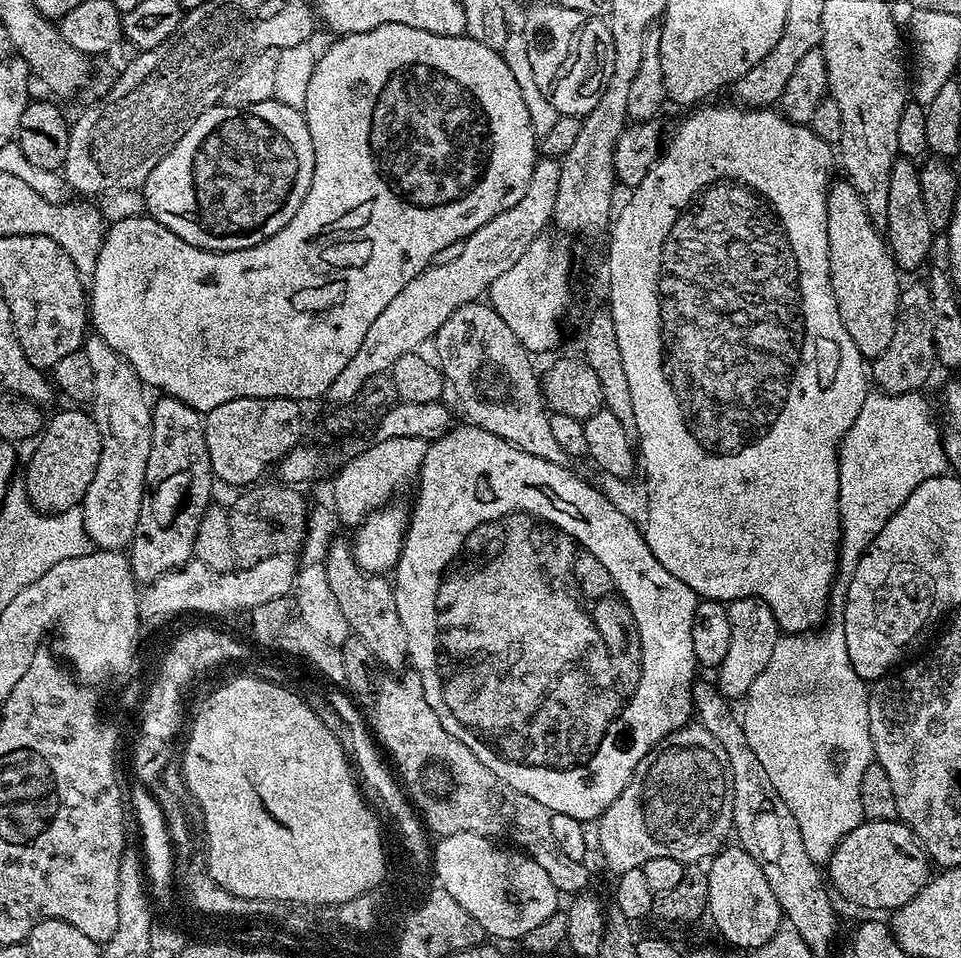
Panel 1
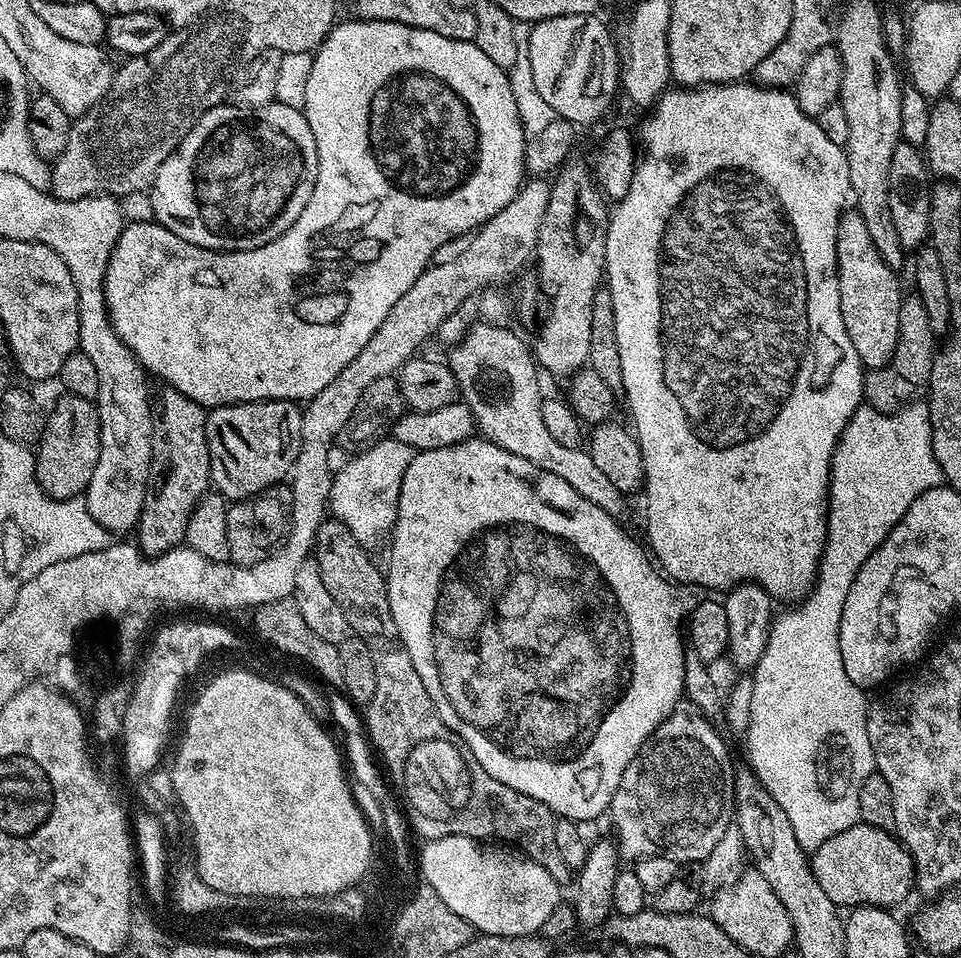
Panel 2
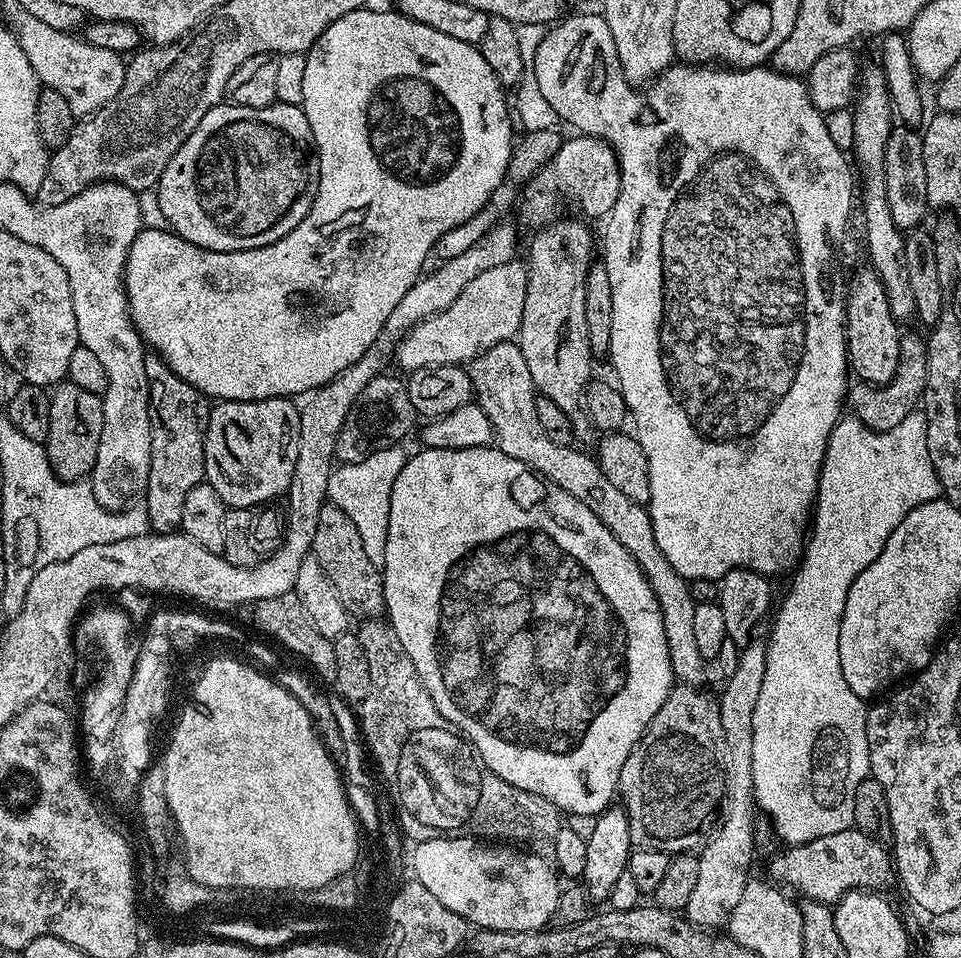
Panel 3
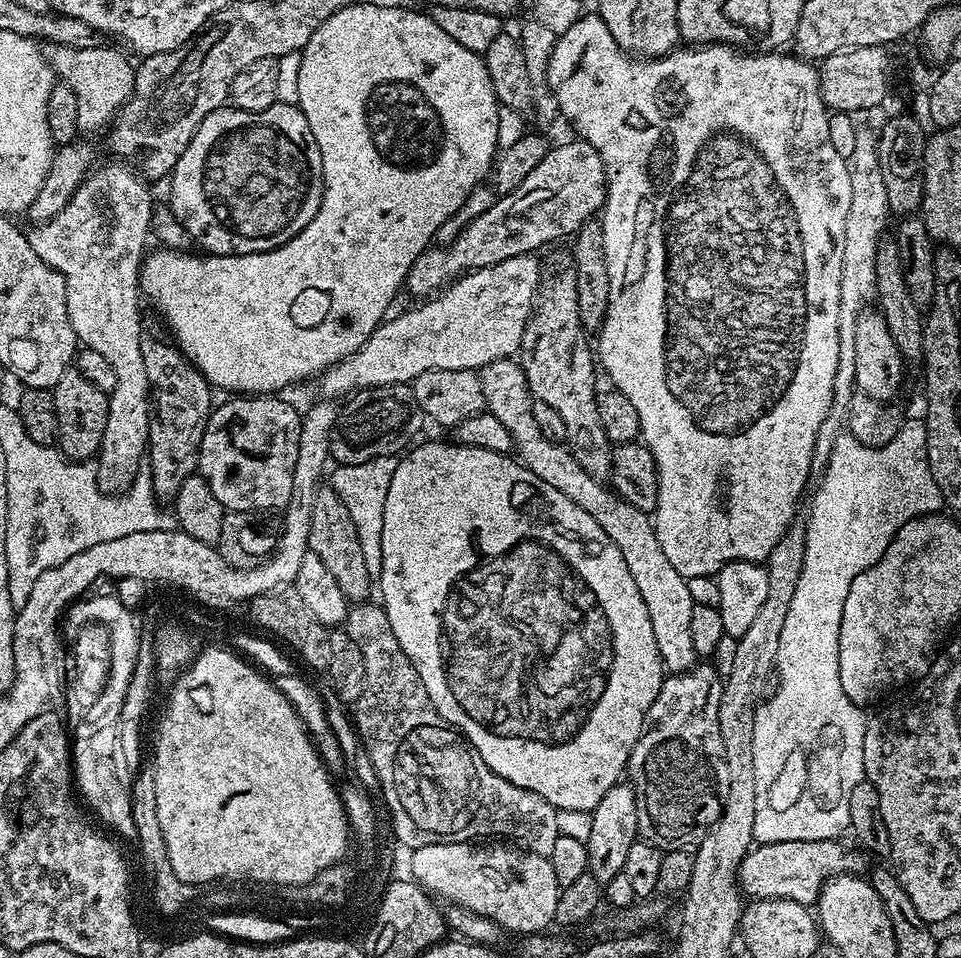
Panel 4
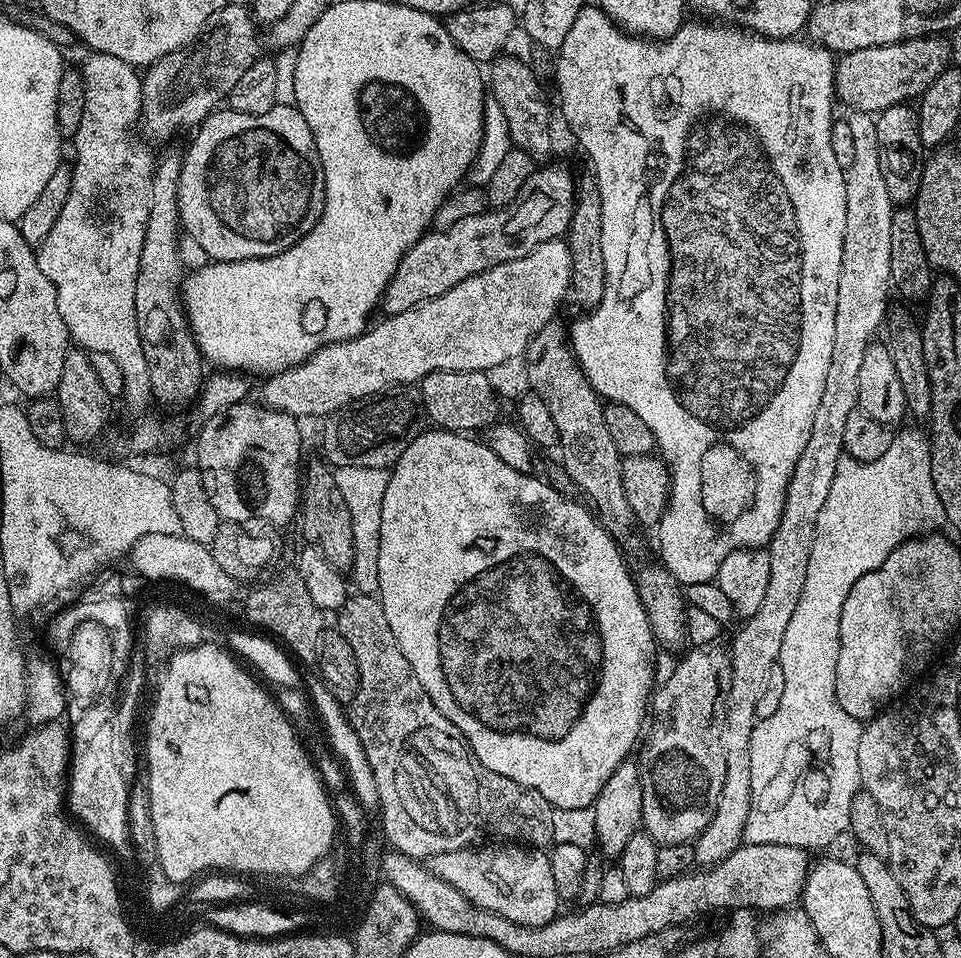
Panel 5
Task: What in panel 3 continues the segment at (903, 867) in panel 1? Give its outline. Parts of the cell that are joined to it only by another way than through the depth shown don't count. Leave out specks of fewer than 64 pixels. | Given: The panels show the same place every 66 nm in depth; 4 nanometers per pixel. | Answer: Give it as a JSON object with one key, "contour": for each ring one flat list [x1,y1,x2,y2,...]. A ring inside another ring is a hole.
{"contour":[[853,826,840,833,827,834,805,844,794,844,784,848,768,864,768,872,777,885,789,884,800,888,801,897,820,900,832,906,847,892,857,890,884,890,894,880,894,857,881,841,866,835]]}

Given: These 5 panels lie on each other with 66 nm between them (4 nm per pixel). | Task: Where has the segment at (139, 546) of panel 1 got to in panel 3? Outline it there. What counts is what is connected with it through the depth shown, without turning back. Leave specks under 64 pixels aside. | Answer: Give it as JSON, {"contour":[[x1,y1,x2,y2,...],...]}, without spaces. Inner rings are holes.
{"contour":[[159,354,145,355,146,374,149,381,151,381,148,389,148,407,152,413,150,418,150,474,148,475,148,484,142,493,142,506,148,512,148,526,153,533,156,534,172,534,177,531,182,522,182,510,186,506,186,498,190,494,190,490,194,486,205,483,204,479,204,435,208,429,208,419,212,416,213,405,210,403,209,397,205,396,203,392,199,392,194,386,190,386,190,382,186,382,182,378,178,378,174,374,174,370,170,370,170,366,164,360,163,356]]}

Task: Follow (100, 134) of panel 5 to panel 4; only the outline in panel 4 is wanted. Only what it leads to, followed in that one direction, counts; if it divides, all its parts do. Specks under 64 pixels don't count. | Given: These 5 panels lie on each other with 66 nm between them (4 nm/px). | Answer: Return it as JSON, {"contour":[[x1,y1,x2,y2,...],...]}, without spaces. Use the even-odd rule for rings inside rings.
{"contour":[[45,43,42,51,53,73,74,90,74,98,78,100,78,129,88,132,107,129,132,92,136,77,133,61,128,61,118,49,107,46,71,48],[112,162,116,164,104,164,93,167,85,176,84,181,78,186,78,190,74,194,74,198,70,198,70,202,66,202,66,206,60,211,56,217,49,220,47,224,37,224,31,231,27,233,30,246,34,246,34,254,38,254,38,258,42,258,42,262,46,262,46,266,50,266,55,272,60,272,64,276,64,285,66,286,66,314,70,318,70,326,74,326,74,334,77,341,83,347,102,354,102,358,106,358,106,362,110,362,110,366,114,370,114,390,108,398,108,417,106,418,106,430,104,437,100,443,100,451,98,453,98,463,96,464,96,477,98,478,98,486,103,492,109,494,119,494,128,491,132,486,132,481,136,479,142,468,142,461,146,456,148,447,148,418,150,415,150,385,146,378,146,365,142,362,142,346,140,345,140,333,142,331,142,319,140,320,140,304,142,305,142,293,140,291,140,266,144,263,146,255,146,247,144,243,150,240,150,229,152,226,152,210,154,207,154,199,148,193,149,185,127,163]]}

